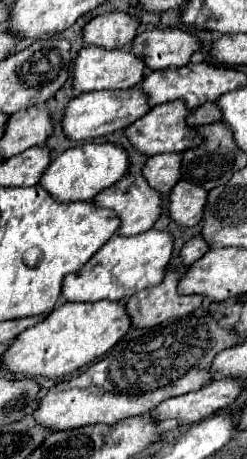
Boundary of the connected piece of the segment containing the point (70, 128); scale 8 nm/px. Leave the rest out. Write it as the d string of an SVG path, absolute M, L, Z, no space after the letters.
M138 89L82 93L80 97L74 97L68 101L64 115L62 115L62 131L72 141L96 139L96 137L114 133L118 129L124 129L132 121L138 121L138 117L144 117L148 113L148 109L150 109L150 105L146 103L146 97L142 97L142 93Z

